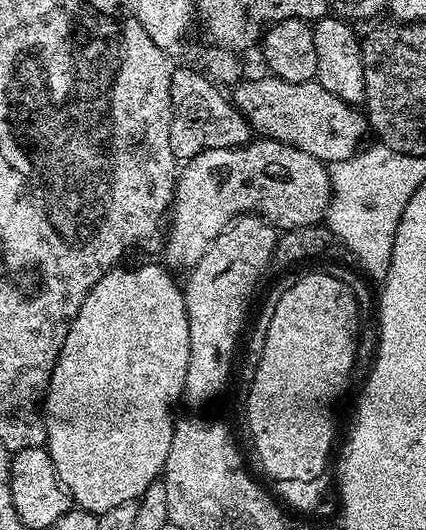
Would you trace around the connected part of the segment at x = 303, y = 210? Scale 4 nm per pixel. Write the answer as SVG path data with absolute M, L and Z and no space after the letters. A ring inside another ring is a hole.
M252 139L243 148L201 151L196 157L187 160L176 178L170 212L166 217L168 238L164 241L165 259L163 260L169 266L196 265L198 259L202 259L206 247L214 243L216 236L230 222L245 215L259 215L280 231L321 224L325 220L328 204L332 198L332 184L328 178L328 170L329 166L325 162L314 159L314 155L306 151L298 151L281 141Z

